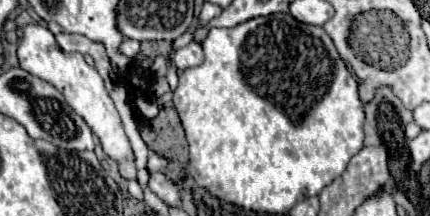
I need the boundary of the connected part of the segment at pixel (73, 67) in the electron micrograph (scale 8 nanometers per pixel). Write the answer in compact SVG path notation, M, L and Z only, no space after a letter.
M32 23L32 25L24 27L24 35L18 43L18 59L20 59L20 67L24 71L52 83L64 95L68 105L88 123L92 133L98 135L104 153L118 163L122 179L126 179L126 181L136 179L136 175L138 175L136 157L134 157L132 145L124 133L120 115L118 115L110 95L106 93L102 77L98 77L98 71L84 61L84 55L82 53L66 53L66 51L58 49L54 35L48 29Z

